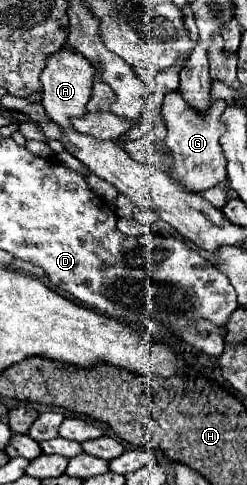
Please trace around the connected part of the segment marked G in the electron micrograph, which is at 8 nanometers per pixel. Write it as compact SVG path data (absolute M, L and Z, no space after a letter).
M172 90L164 96L162 102L162 116L166 120L168 136L164 146L172 154L172 172L180 178L188 190L202 192L226 180L224 168L224 154L220 148L220 136L226 132L226 124L222 122L222 114L226 108L226 100L212 100L208 112L198 112L192 108L180 94L180 90Z

